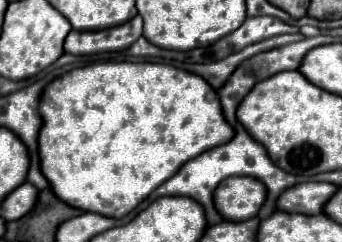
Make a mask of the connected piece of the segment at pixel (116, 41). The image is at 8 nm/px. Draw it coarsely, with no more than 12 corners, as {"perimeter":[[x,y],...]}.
{"perimeter":[[142,18],[96,32],[72,30],[68,54],[130,48],[142,36]]}

